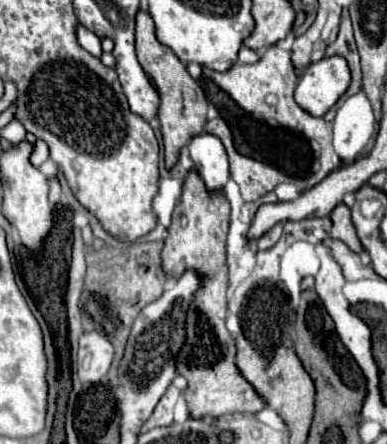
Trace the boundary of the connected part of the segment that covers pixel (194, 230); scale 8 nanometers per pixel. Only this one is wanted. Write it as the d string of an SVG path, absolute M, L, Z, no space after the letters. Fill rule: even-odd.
M189 170L181 200L175 206L169 236L163 248L163 268L181 274L191 268L203 276L203 290L195 294L187 312L187 342L177 358L177 372L187 378L187 402L191 416L219 418L231 412L259 412L267 406L263 396L243 378L235 364L235 340L225 328L227 316L227 230L231 206L223 190L207 190L197 170Z

